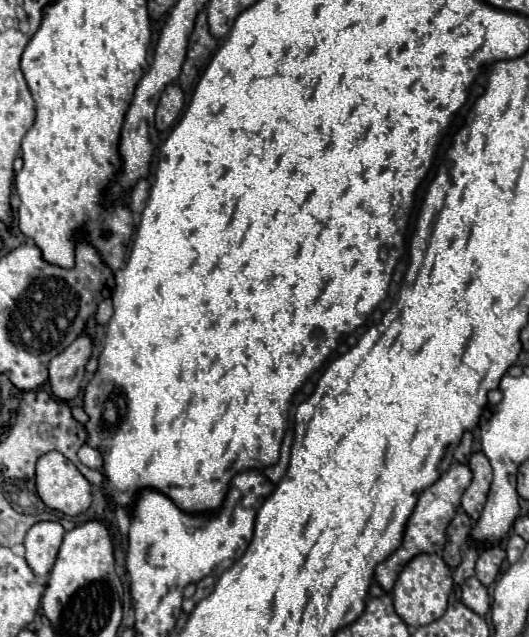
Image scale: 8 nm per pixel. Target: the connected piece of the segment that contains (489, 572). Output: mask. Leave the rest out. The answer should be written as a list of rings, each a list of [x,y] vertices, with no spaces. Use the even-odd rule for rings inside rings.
[[[492,547],[486,551],[480,551],[478,555],[478,563],[476,563],[476,577],[482,585],[492,585],[498,577],[500,571],[500,563],[506,557],[506,553],[500,547]]]

